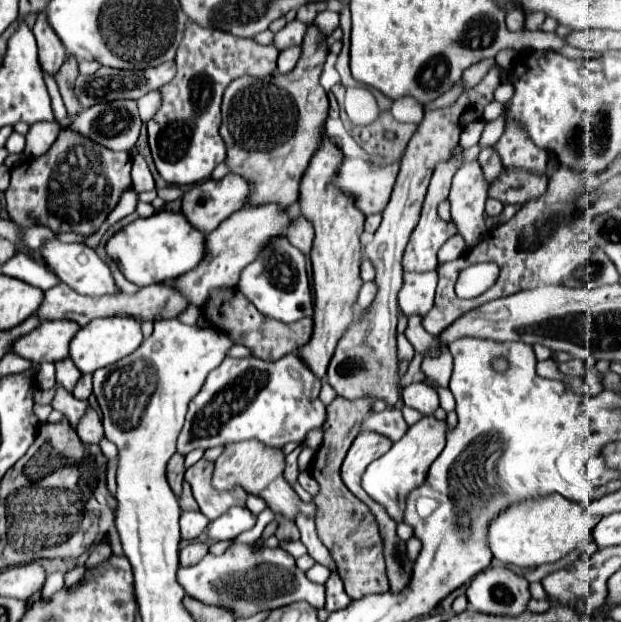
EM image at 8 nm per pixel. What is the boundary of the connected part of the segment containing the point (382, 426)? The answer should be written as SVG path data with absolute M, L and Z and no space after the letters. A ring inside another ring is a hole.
M386 408L384 412L370 414L362 422L362 430L372 430L372 432L382 434L382 436L390 438L392 442L396 442L402 438L402 434L406 434L408 426L406 426L402 412L398 408Z

